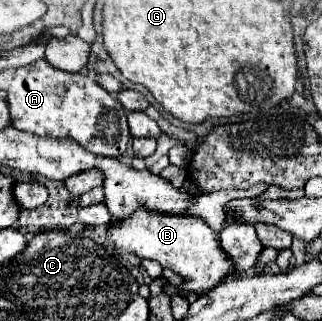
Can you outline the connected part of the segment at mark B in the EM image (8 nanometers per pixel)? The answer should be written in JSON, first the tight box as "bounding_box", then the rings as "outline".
{"bounding_box":[108,207,234,293],"outline":[[[138,207],[130,217],[114,221],[108,227],[108,239],[116,245],[118,251],[134,253],[142,259],[154,259],[162,267],[168,267],[174,273],[182,275],[186,279],[182,285],[184,293],[206,293],[216,287],[220,279],[234,271],[230,259],[218,245],[218,235],[214,235],[214,231],[194,215],[166,215]]]}

